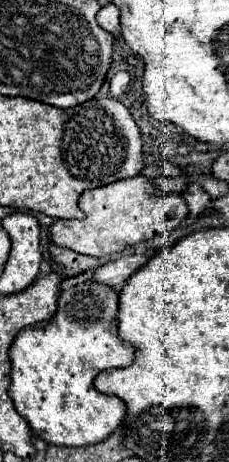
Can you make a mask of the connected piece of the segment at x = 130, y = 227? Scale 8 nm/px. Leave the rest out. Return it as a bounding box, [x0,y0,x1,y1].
[49,176,187,256]

